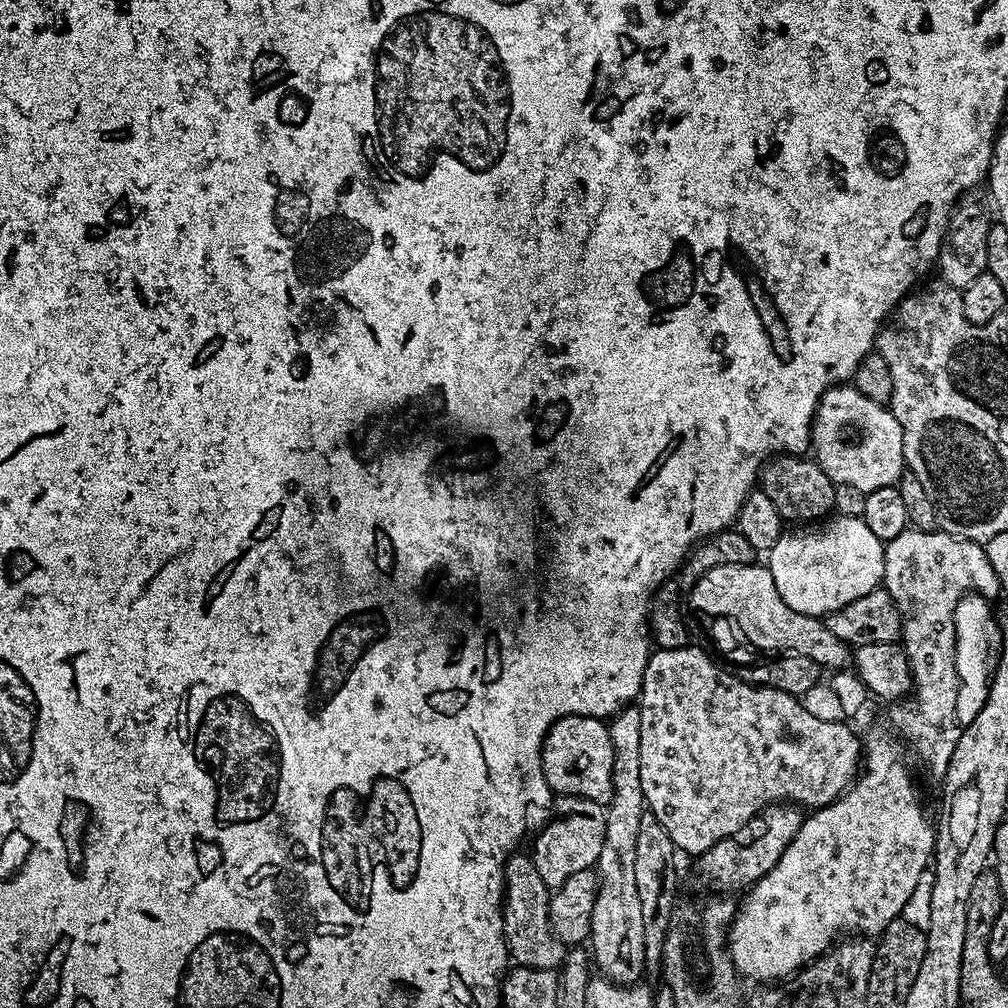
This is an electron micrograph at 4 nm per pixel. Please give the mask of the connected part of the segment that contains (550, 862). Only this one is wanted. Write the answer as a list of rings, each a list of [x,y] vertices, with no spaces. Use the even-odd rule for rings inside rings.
[[[589,800],[579,805],[577,812],[568,812],[557,820],[552,820],[536,836],[536,849],[530,852],[538,878],[550,890],[560,888],[578,870],[595,869],[602,852],[602,842],[606,840],[606,808]]]

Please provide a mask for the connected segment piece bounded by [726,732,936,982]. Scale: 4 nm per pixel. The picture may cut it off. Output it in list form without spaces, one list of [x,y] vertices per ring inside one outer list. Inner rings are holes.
[[[876,732],[866,740],[866,747],[862,752],[862,771],[848,791],[838,797],[833,804],[817,808],[809,816],[812,817],[809,820],[807,817],[801,823],[798,834],[790,842],[790,846],[786,846],[782,858],[778,858],[778,866],[774,866],[770,874],[766,874],[758,883],[747,889],[748,897],[744,901],[742,899],[739,901],[732,923],[728,925],[726,933],[728,956],[741,977],[749,976],[752,980],[760,980],[756,982],[784,982],[799,972],[805,964],[811,964],[813,960],[824,955],[841,934],[863,934],[865,937],[872,938],[883,933],[884,928],[890,926],[890,922],[903,913],[906,902],[910,899],[919,876],[922,875],[922,870],[930,867],[936,846],[936,830],[933,821],[928,821],[928,816],[924,813],[924,804],[920,801],[920,792],[916,789],[915,782],[912,781],[912,768],[904,757],[903,746],[898,741],[891,740],[884,732]]]

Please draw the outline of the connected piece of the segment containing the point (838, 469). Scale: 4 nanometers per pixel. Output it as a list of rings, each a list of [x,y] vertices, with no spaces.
[[[837,386],[829,388],[816,407],[816,415],[812,421],[811,451],[814,459],[836,484],[845,483],[854,486],[864,493],[891,488],[899,485],[900,477],[906,471],[904,463],[904,447],[902,446],[902,426],[898,426],[898,418],[894,418],[891,407],[870,402],[866,394],[862,394],[854,386]]]

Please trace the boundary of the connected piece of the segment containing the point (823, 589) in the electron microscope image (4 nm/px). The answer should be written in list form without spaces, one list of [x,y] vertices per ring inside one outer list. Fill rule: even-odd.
[[[836,514],[815,526],[801,528],[804,528],[801,532],[789,531],[781,535],[779,542],[766,553],[766,567],[774,578],[774,586],[778,586],[778,594],[782,594],[782,602],[786,602],[790,610],[823,618],[834,610],[842,610],[842,606],[854,602],[854,598],[862,598],[862,594],[870,594],[870,590],[881,587],[884,578],[885,541],[874,538],[870,526],[866,526],[863,518]]]

